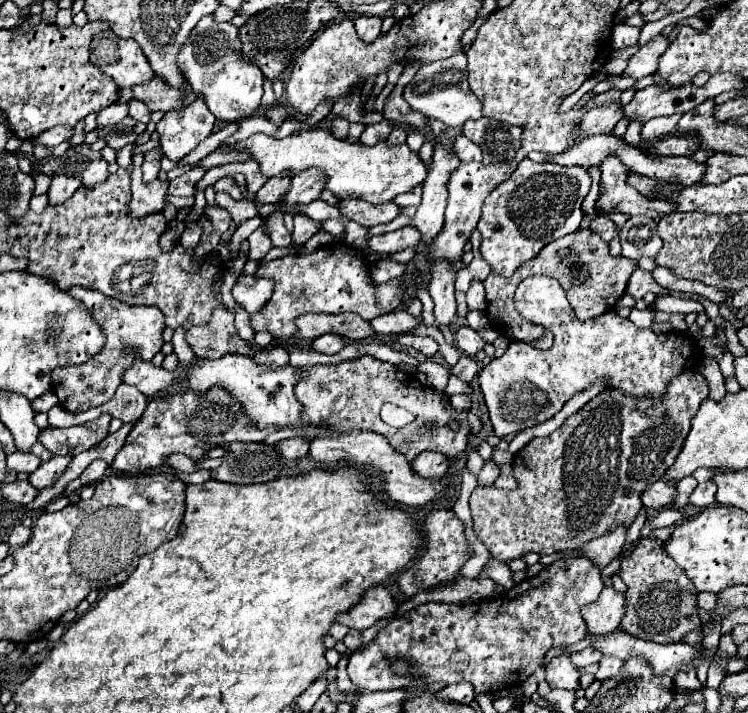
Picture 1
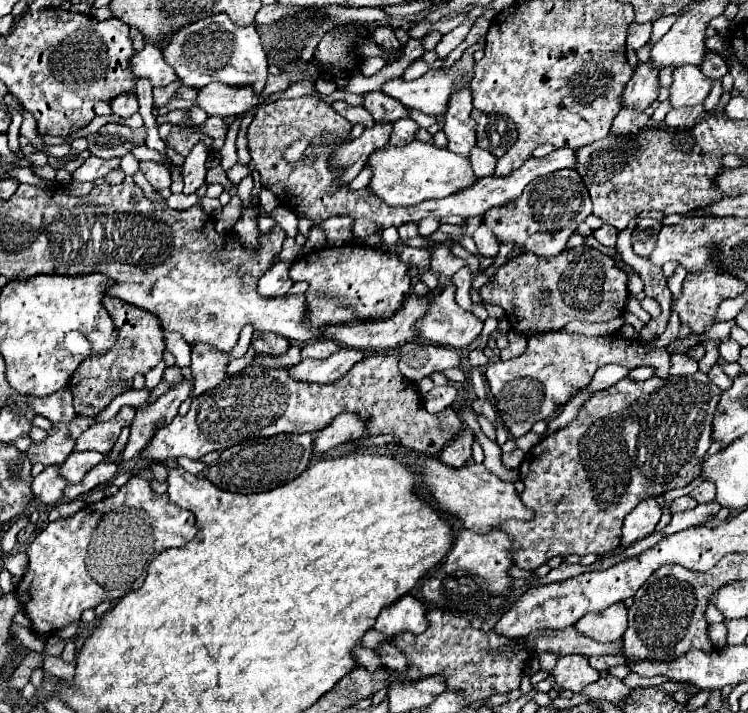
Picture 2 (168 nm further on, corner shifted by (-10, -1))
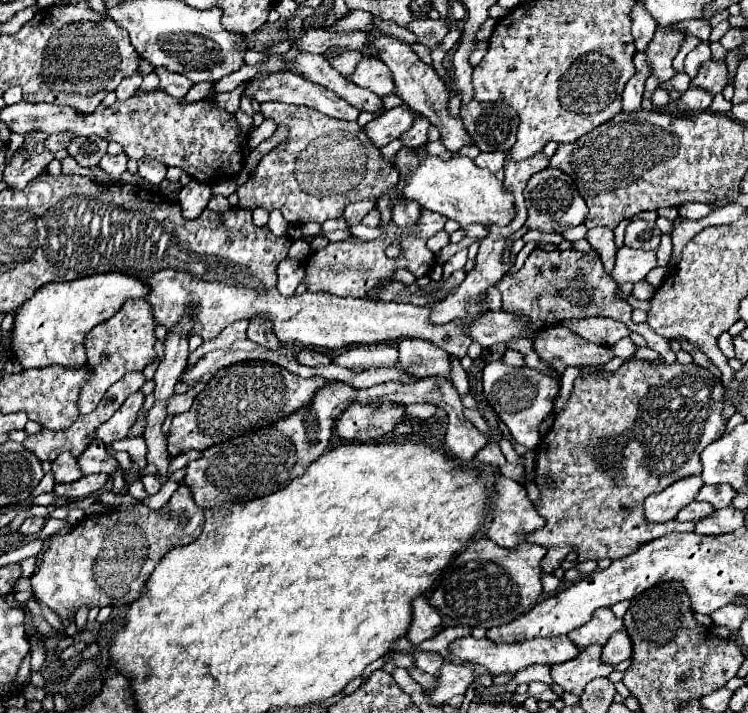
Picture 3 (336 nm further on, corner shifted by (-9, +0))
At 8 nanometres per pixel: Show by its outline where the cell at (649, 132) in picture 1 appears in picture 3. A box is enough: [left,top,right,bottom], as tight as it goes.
[673,89,713,113]

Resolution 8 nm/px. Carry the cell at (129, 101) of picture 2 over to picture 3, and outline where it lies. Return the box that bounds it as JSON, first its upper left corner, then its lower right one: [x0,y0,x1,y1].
[115,73,141,101]

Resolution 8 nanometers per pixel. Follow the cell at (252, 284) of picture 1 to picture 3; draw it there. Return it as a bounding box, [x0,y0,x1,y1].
[277,259,305,295]

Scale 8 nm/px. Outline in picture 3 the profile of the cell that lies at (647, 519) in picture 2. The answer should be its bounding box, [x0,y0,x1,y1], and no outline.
[643,475,703,523]

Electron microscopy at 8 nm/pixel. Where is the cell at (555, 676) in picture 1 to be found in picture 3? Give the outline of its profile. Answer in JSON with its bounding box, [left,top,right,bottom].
[551,645,613,697]

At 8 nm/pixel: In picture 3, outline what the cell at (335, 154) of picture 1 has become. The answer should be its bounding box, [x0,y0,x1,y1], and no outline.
[393,147,515,227]

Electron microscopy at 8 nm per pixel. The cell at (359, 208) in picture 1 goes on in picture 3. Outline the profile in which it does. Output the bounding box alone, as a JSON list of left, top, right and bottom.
[237,103,401,225]

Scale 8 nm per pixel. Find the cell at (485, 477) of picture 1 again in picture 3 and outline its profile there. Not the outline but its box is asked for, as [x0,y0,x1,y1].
[397,339,451,377]

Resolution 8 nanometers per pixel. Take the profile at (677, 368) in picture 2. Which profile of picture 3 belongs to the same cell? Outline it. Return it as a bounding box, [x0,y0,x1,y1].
[497,249,675,365]

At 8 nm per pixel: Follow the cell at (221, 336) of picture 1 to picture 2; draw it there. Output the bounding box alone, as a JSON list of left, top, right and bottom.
[192,344,228,396]

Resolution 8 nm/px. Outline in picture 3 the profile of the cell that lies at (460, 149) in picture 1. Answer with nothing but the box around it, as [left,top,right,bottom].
[475,151,505,179]

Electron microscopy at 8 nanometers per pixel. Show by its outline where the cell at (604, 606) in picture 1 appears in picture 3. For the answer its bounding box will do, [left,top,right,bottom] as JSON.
[569,607,623,647]

